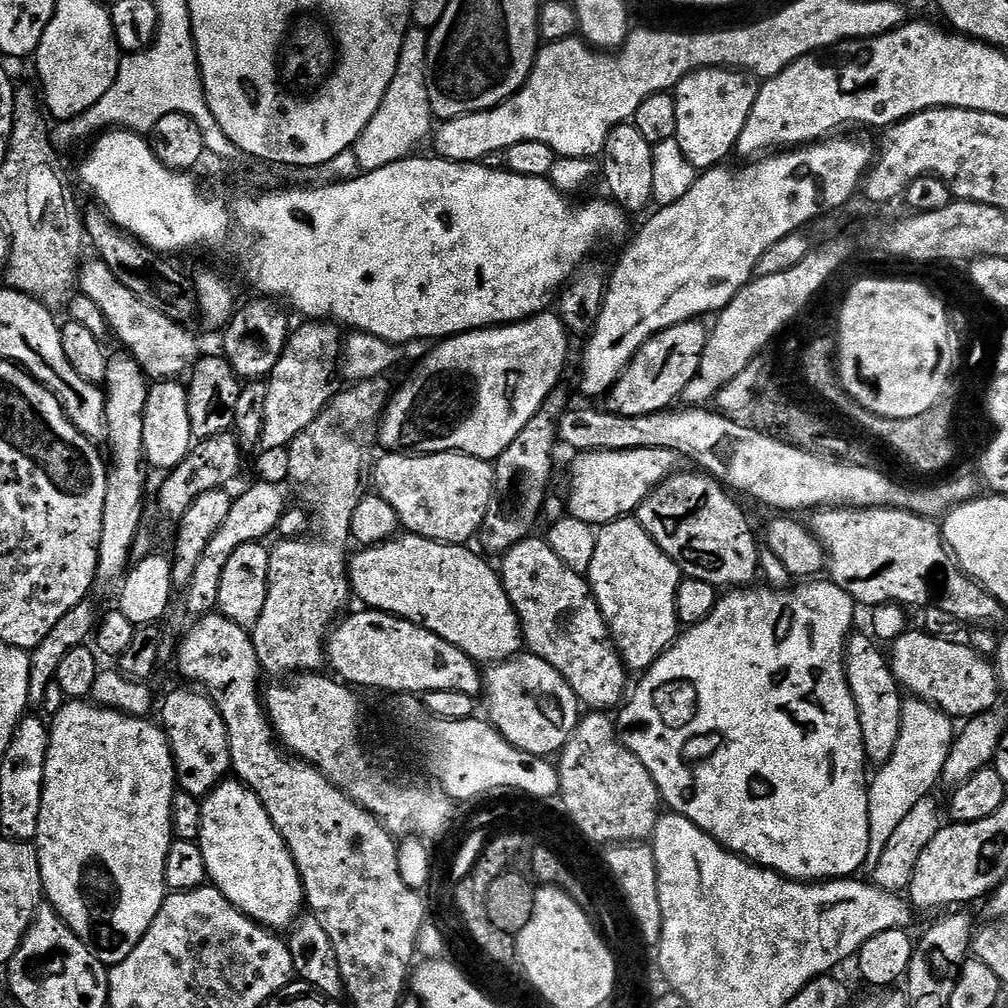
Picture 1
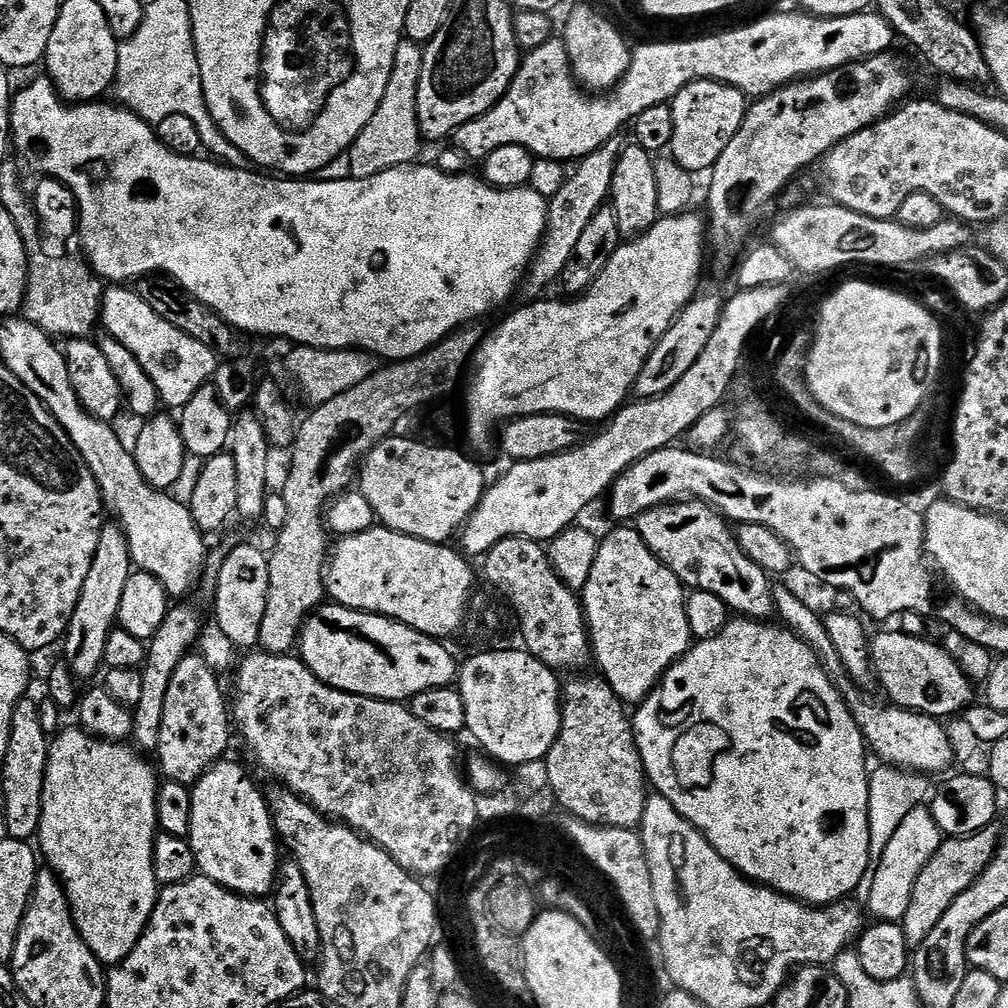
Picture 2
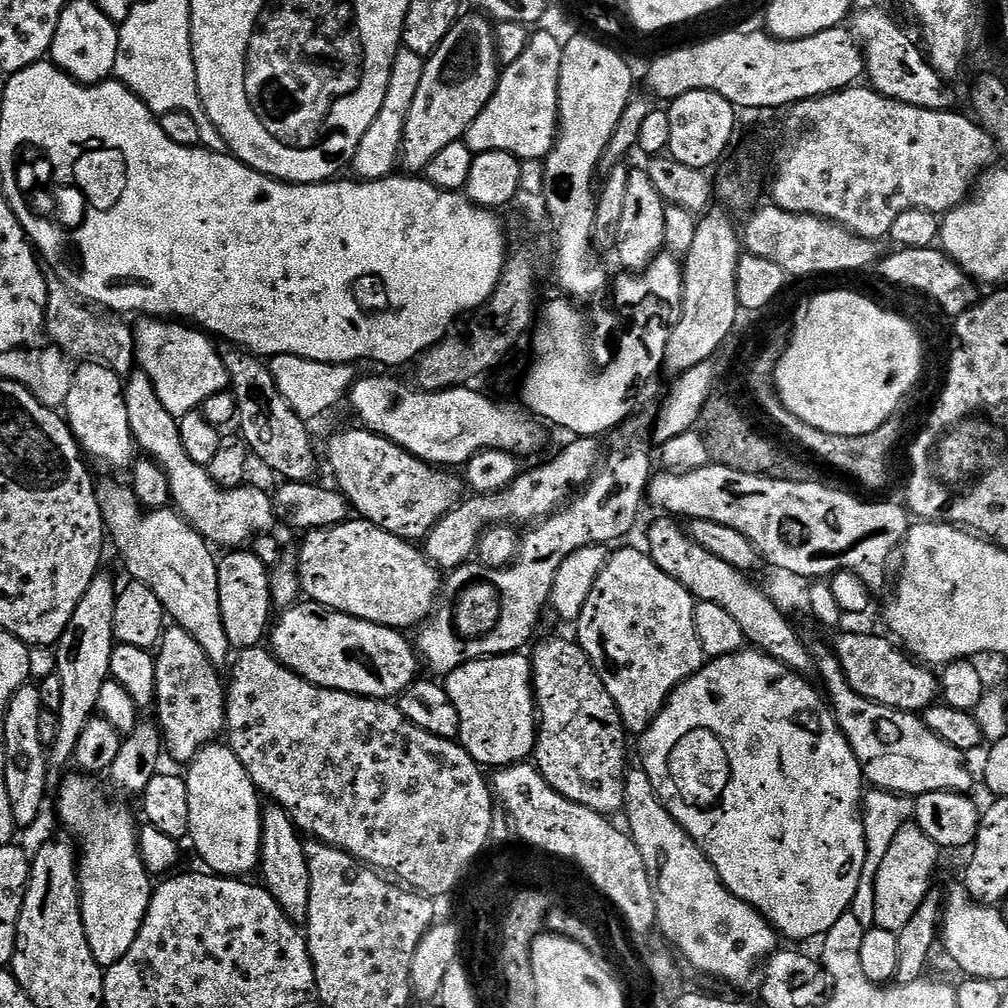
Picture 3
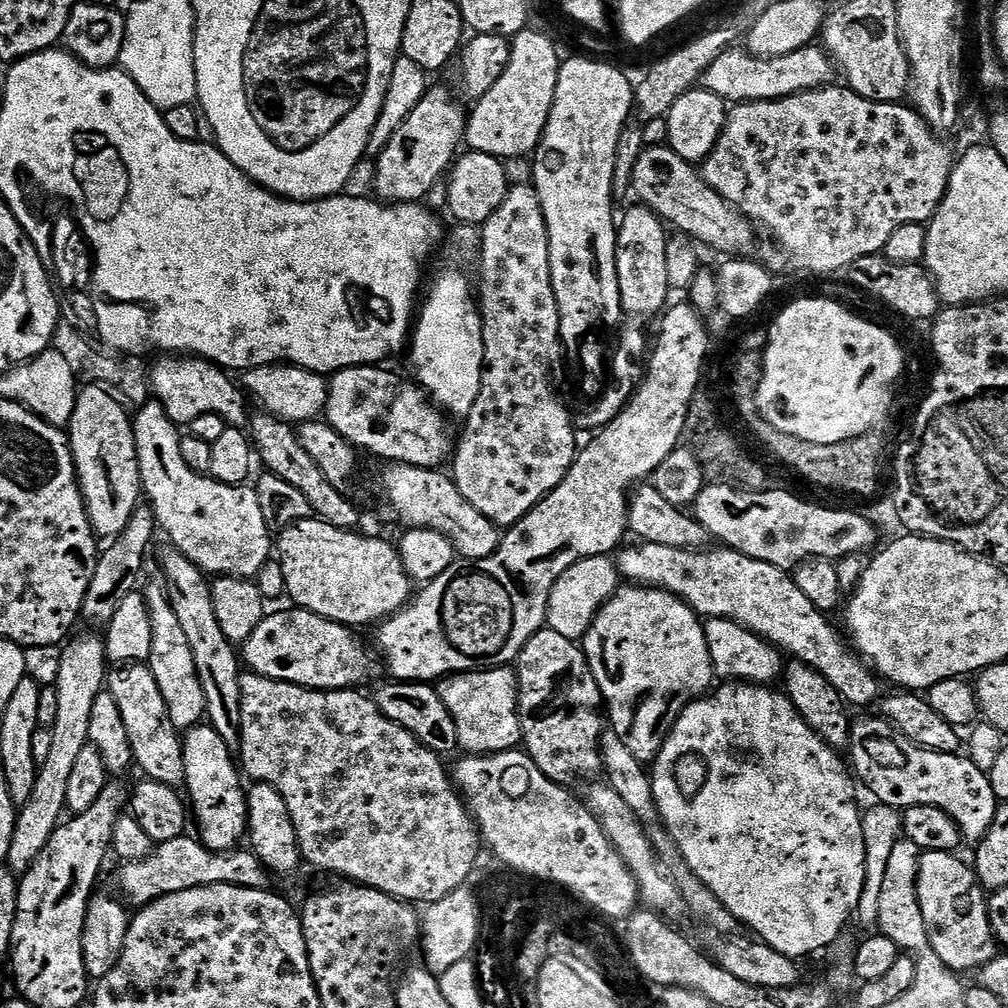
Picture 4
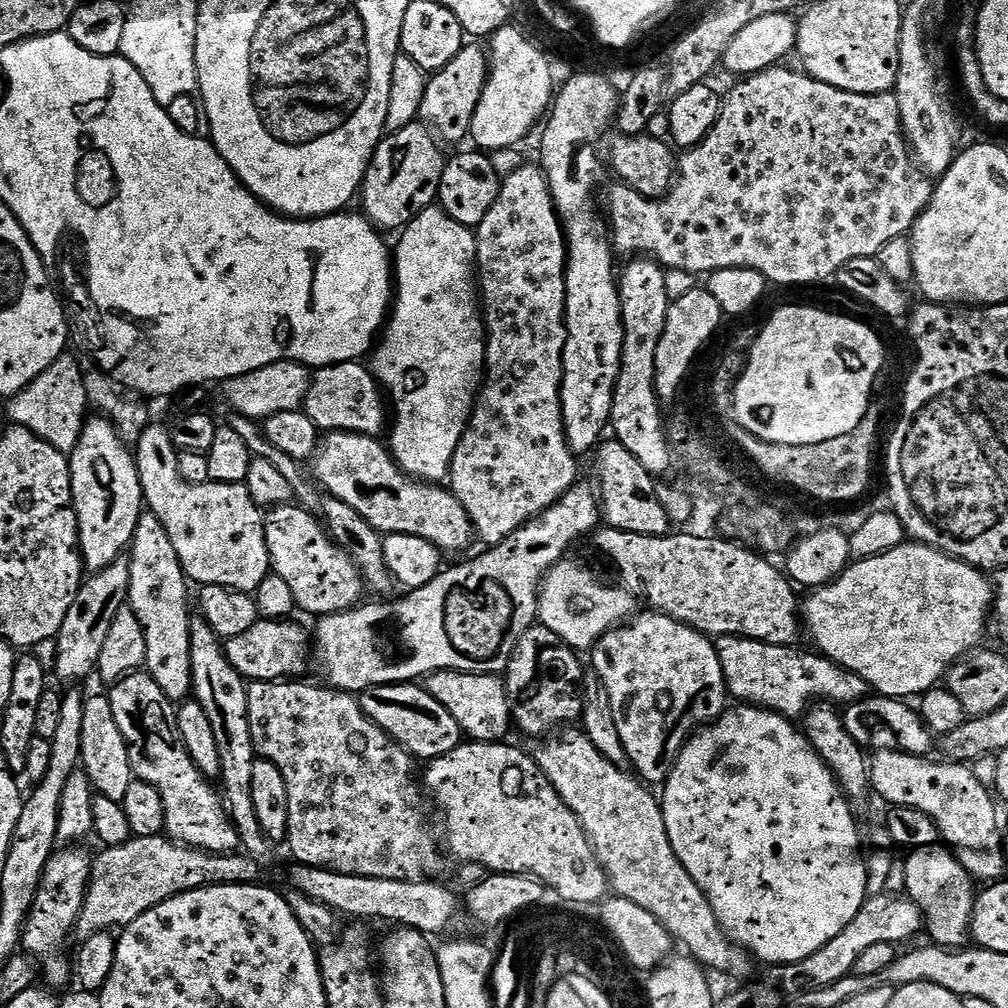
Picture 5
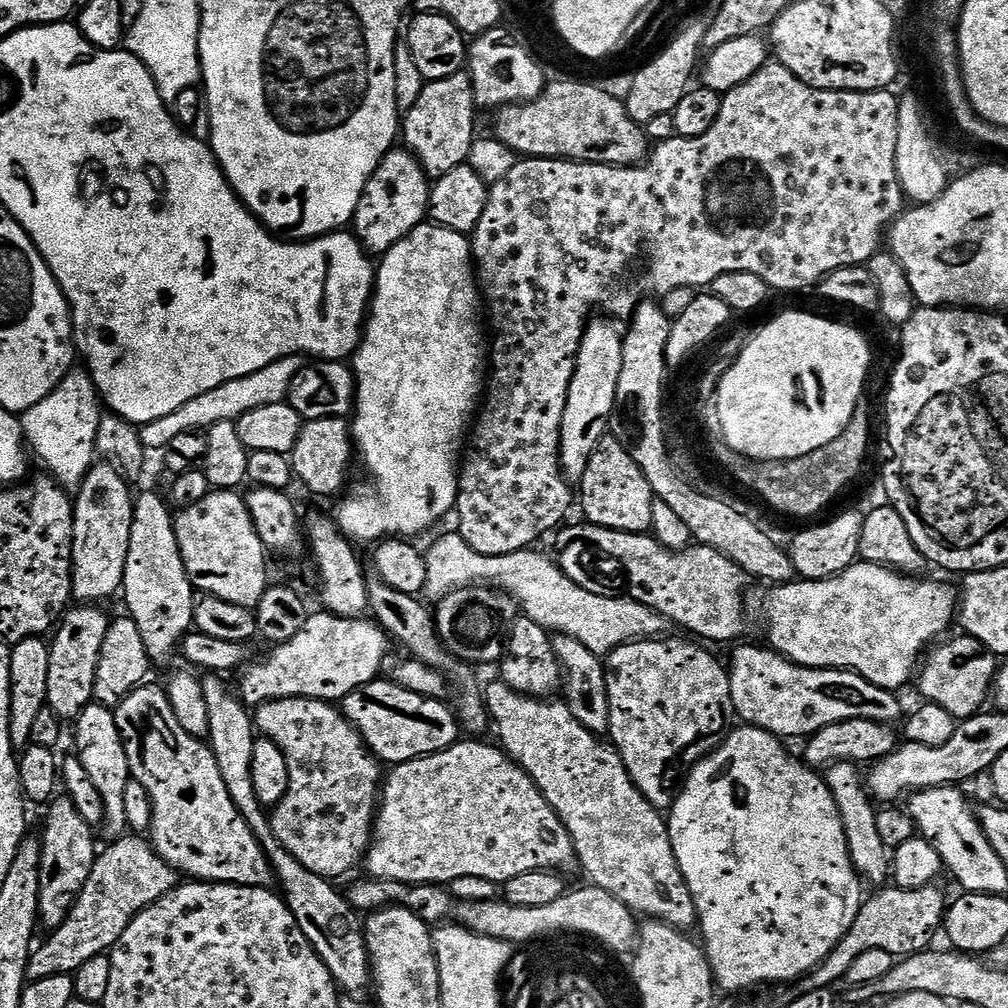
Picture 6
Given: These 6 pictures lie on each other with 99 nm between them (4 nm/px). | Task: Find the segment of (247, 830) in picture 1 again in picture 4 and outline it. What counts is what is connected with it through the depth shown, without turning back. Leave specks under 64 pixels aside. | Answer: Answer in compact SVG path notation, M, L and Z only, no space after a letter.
M207 722L192 728L183 737L182 743L184 745L184 784L186 789L188 788L186 796L194 813L194 824L200 827L199 839L203 840L210 850L228 852L241 843L239 840L245 839L248 831L248 793L241 769L234 759L233 749L228 748L226 742L222 742L222 734L218 734L218 730L214 730Z

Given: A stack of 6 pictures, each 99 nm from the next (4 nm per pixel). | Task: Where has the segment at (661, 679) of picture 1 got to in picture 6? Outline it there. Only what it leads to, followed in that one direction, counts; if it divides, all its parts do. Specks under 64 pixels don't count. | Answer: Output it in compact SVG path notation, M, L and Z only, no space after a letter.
M751 726L733 727L728 733L728 737L721 742L714 752L711 752L704 759L692 765L690 771L687 773L686 779L683 781L682 787L676 793L676 801L672 804L670 811L667 813L666 819L668 821L668 833L670 834L670 846L674 850L674 858L678 862L678 866L682 870L682 878L686 882L686 886L692 895L692 901L696 907L696 914L698 917L698 933L699 939L702 941L704 952L708 955L708 961L712 967L712 978L717 989L720 988L724 994L744 994L749 990L756 990L759 984L764 984L769 980L772 984L784 984L795 982L801 976L807 976L812 969L816 968L820 963L828 957L834 950L834 946L838 946L838 942L842 942L842 938L850 930L850 926L854 926L857 914L860 913L860 905L862 903L862 895L860 896L860 884L862 885L861 877L858 875L856 867L852 865L852 859L848 853L846 846L846 834L842 830L842 818L838 814L838 806L834 806L834 798L830 794L830 790L826 786L823 775L817 769L804 763L803 759L791 756L790 753L784 749L785 741L774 735L772 732L767 732L761 728L753 728Z

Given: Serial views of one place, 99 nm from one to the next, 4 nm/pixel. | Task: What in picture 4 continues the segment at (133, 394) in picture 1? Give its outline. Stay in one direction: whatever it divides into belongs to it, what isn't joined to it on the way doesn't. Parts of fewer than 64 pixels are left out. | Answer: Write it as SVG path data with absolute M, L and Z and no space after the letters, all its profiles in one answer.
M92 632L85 636L75 636L59 649L60 665L56 668L54 680L54 687L58 690L58 722L50 726L54 743L50 746L46 762L39 764L38 778L34 782L30 799L19 805L16 813L14 838L6 864L17 874L27 872L38 854L42 854L46 842L50 842L54 830L62 823L66 812L66 785L71 770L78 754L90 742L90 710L94 707L94 698L98 698L98 694L106 688L106 668L103 668L103 664L106 664L106 653L103 639Z

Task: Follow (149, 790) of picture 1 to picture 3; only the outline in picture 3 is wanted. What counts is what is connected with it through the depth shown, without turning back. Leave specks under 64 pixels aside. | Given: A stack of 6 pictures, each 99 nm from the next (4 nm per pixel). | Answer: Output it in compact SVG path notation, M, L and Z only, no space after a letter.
M75 775L63 777L56 808L61 822L80 839L80 913L90 954L101 966L111 966L134 946L152 901L154 880L142 866L135 818L120 804L103 804L92 785L95 783L87 775Z

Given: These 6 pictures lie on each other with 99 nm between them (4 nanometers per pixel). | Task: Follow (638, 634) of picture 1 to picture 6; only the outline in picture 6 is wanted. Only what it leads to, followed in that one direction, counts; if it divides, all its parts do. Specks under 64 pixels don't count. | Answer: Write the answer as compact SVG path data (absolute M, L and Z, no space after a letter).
M641 638L619 646L606 657L610 726L607 735L622 758L634 786L655 808L671 809L686 773L728 737L734 720L728 669L699 643L688 640Z

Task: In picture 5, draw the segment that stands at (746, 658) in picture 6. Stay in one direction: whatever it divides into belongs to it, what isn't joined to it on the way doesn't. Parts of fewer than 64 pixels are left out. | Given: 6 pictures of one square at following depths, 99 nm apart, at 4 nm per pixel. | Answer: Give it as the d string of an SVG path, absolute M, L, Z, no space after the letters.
M721 636L715 641L715 646L729 693L735 699L737 696L737 701L769 708L781 716L803 717L813 702L823 700L836 706L847 706L863 700L870 692L861 676L848 672L812 650L795 652L797 649L792 646L747 640L744 636Z

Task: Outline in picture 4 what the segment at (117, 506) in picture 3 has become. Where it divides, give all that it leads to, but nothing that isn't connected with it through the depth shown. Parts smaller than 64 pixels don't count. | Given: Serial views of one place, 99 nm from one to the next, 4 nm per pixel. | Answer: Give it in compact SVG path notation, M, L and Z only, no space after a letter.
M168 550L165 554L164 561L160 564L160 572L164 575L164 593L168 596L170 606L174 606L174 614L178 614L178 623L182 625L186 642L194 654L194 666L198 666L202 694L206 694L207 723L211 724L214 730L218 730L218 734L222 734L222 742L226 742L228 748L239 749L242 722L242 660L238 655L237 645L230 643L226 634L222 634L222 626L218 626L209 577L197 564L190 562L190 558L175 550Z

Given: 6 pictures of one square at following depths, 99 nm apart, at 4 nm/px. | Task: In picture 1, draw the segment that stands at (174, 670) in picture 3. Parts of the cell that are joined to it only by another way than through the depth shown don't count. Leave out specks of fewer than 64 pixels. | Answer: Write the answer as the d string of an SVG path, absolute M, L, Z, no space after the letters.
M192 686L184 687L188 688L174 689L165 698L164 705L161 708L159 705L158 720L168 736L179 791L203 798L224 783L232 772L230 742L226 734L226 722L222 722L222 714L218 714L218 706L214 706L207 692Z

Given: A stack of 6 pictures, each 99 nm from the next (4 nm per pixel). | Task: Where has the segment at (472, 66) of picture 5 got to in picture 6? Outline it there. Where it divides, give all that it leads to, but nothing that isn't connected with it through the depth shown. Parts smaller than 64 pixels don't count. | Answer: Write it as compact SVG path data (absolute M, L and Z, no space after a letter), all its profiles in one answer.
M467 71L450 74L450 78L429 80L422 94L418 94L418 102L414 102L414 106L403 113L403 147L415 156L429 177L439 178L450 174L450 170L468 163L472 142L477 135L476 112L478 105L472 89L472 78Z

